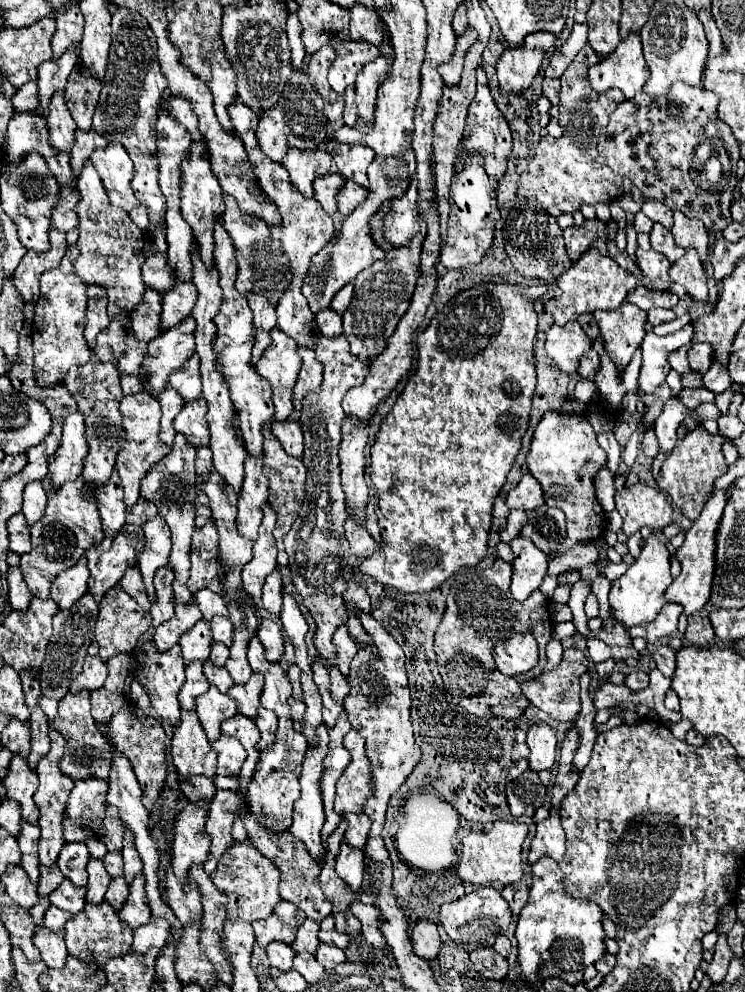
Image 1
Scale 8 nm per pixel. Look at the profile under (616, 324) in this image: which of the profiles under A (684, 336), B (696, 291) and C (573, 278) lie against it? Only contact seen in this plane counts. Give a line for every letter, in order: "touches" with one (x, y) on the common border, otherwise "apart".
A: touches (642, 339)
B: apart
C: touches (609, 309)

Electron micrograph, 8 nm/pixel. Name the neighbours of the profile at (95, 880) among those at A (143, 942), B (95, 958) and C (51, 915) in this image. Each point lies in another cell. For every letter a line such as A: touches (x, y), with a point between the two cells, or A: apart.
A: apart
B: touches (94, 904)
C: apart

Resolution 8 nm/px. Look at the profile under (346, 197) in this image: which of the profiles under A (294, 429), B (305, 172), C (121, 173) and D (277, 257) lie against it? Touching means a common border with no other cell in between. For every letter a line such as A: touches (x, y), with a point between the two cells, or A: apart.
A: apart
B: apart
C: apart
D: apart

